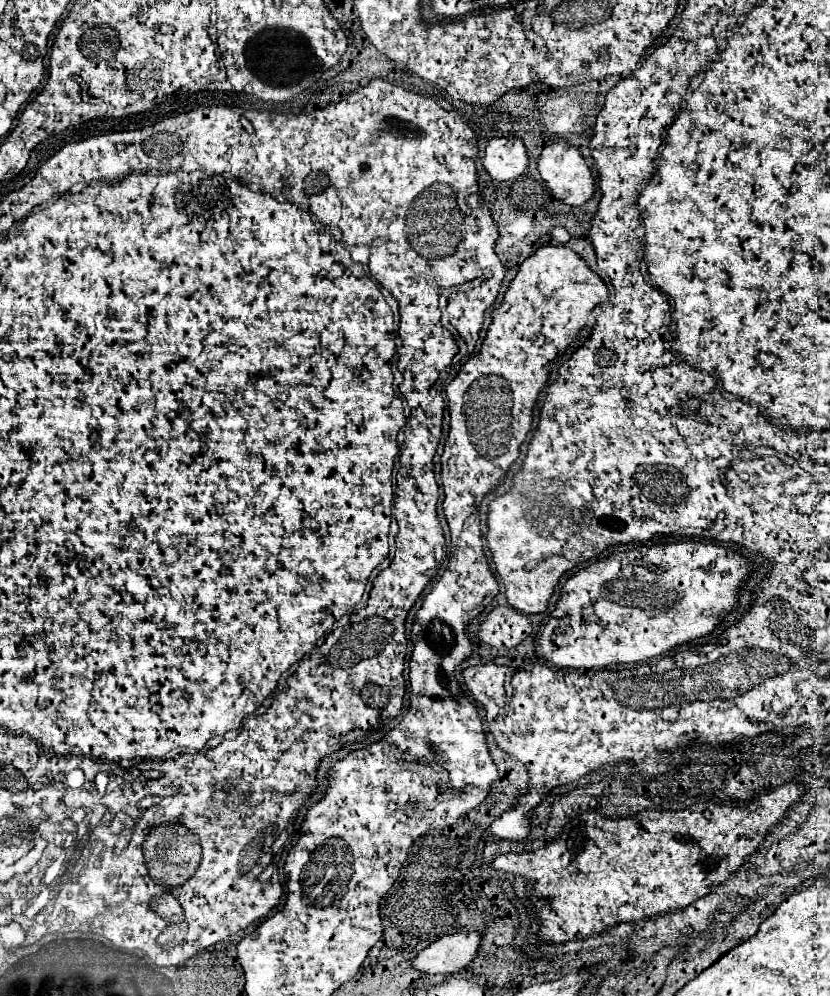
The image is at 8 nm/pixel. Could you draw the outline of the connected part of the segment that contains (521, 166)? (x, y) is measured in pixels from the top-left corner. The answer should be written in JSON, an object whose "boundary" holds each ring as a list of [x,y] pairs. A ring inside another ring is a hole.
{"boundary":[[[495,137],[487,143],[483,165],[495,181],[509,181],[527,169],[529,157],[519,137]]]}

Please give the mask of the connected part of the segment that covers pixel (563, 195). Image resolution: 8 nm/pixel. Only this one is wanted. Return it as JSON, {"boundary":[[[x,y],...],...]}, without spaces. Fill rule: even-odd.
{"boundary":[[[565,139],[543,149],[539,173],[557,199],[567,205],[583,205],[595,195],[595,177],[583,155]]]}

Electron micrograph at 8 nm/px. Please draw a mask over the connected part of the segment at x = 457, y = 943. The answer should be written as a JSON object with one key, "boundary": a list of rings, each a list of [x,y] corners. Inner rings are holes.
{"boundary":[[[477,931],[445,935],[439,941],[431,943],[427,949],[423,949],[415,957],[413,967],[429,975],[453,973],[467,967],[475,959],[479,947],[481,935]]]}

